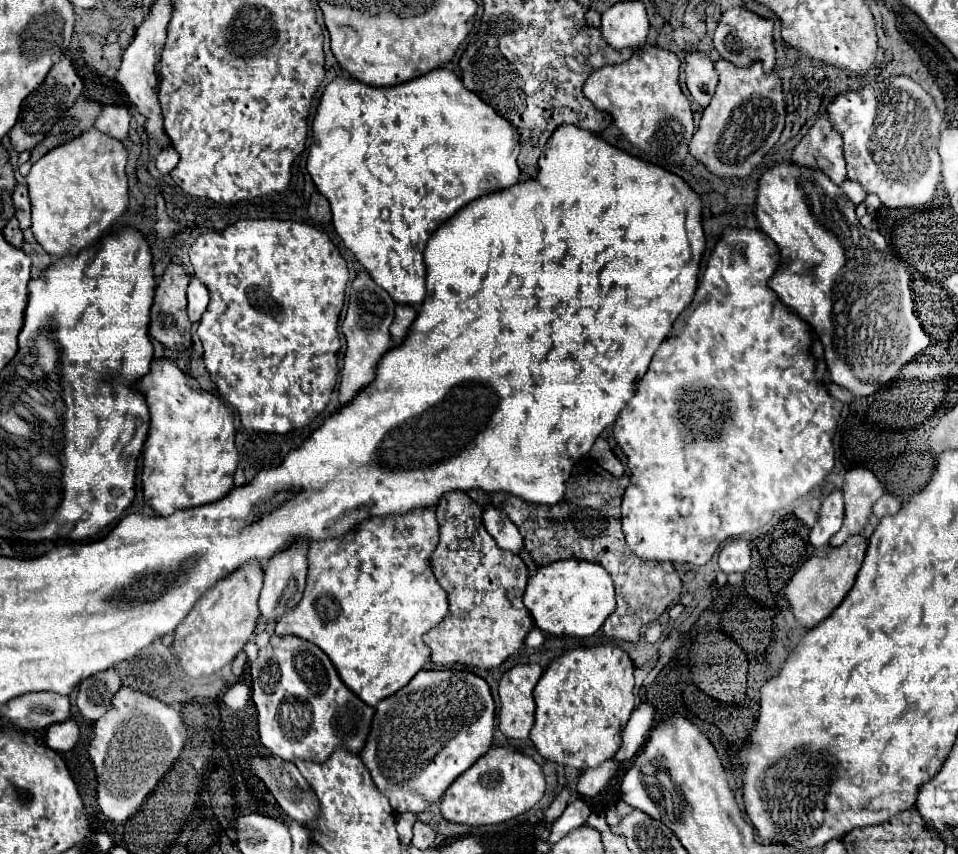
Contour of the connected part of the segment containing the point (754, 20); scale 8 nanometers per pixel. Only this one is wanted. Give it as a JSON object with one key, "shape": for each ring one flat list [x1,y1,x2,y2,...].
{"shape":[[731,8,723,12,721,22,713,36,715,50,721,54,721,58,733,62,735,66,749,66,755,60,763,62,765,72,771,72,775,66,775,42,773,42,773,20,761,18,755,12,749,12,747,8]]}

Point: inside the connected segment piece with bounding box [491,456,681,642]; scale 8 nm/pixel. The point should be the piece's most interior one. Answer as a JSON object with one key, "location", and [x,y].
{"location":[586,524]}

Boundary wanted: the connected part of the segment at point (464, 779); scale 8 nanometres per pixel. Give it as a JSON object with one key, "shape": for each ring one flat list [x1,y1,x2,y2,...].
{"shape":[[491,748,467,774,461,774,443,794,441,814,449,822,483,826,483,824,501,824,511,820,527,810,531,810,545,792,545,778,541,766,511,748]]}

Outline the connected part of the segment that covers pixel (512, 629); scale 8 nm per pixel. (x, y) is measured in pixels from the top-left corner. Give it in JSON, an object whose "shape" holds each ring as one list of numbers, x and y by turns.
{"shape":[[467,492,445,494,437,506,437,522,439,544,429,566,447,592,449,612,439,626,423,636,423,642,431,648,431,662,439,668,453,664,497,668,521,648,523,638,533,628,523,604,529,570,521,556,497,546,481,522,481,506]]}

